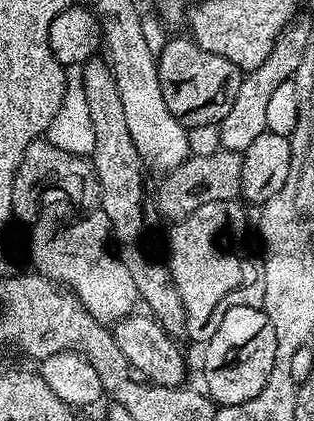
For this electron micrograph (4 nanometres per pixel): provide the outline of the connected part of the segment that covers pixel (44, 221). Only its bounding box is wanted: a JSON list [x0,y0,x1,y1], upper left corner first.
[30,200,138,326]

